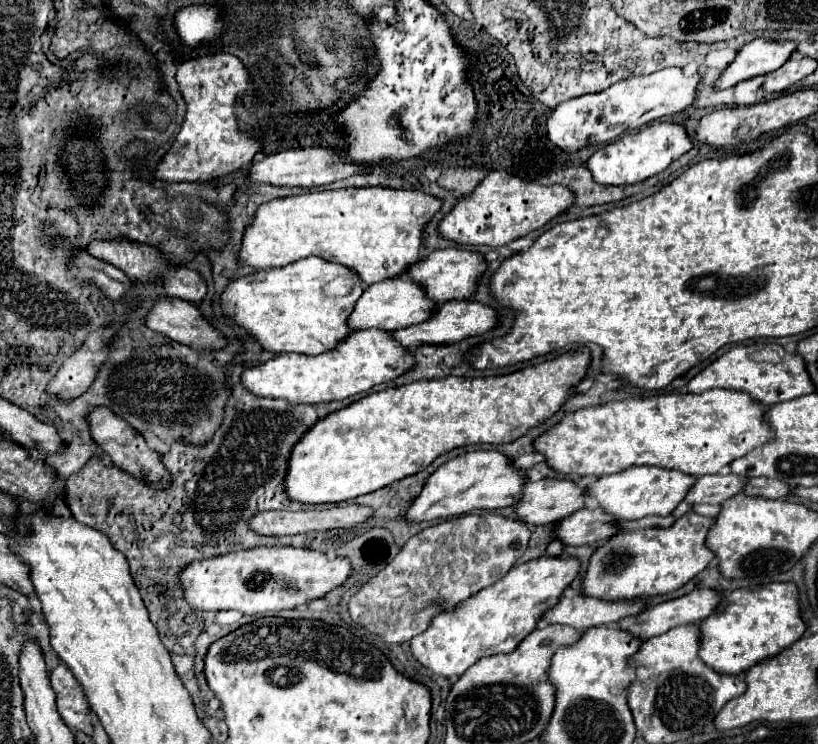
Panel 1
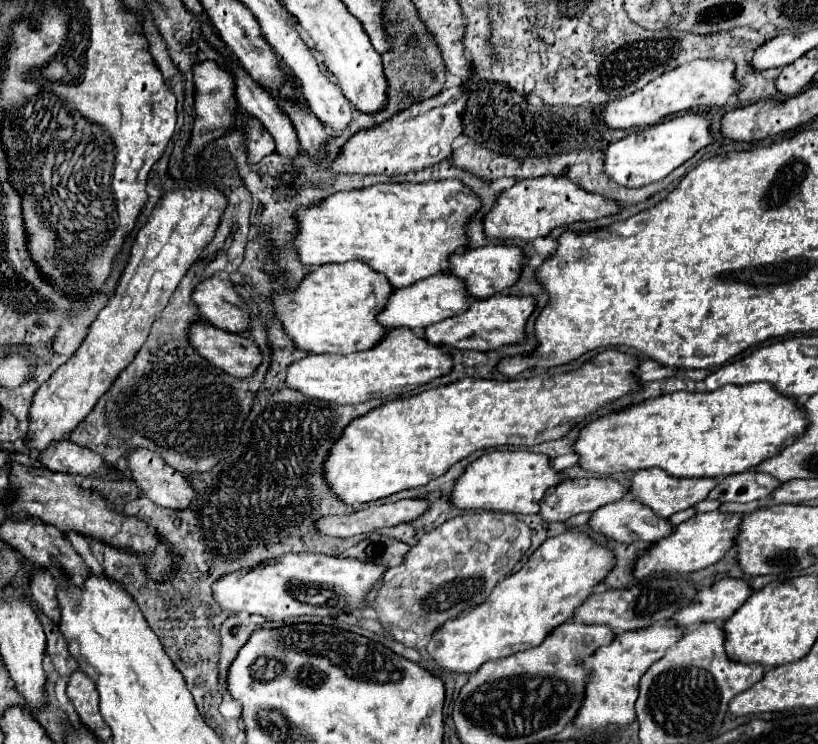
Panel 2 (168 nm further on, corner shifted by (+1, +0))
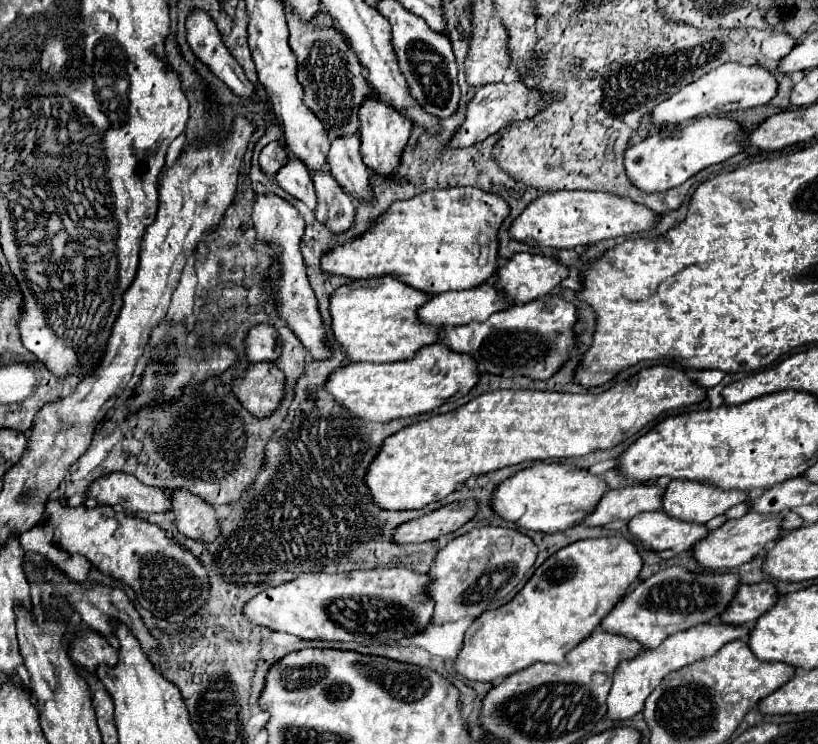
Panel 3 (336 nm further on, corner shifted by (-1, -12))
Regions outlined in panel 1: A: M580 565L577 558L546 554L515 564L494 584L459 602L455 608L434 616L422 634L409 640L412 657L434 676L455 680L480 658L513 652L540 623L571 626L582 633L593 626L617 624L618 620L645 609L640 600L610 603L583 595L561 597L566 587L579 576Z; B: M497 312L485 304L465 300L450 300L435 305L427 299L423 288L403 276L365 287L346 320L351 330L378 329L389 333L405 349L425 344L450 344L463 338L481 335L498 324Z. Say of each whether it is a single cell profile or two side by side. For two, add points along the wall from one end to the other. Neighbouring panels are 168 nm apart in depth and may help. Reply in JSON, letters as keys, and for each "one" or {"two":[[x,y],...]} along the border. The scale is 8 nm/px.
{"A":{"two":[[561,597],[539,617],[540,622]]},"B":{"two":[[435,305],[429,316],[425,319],[388,332]]}}

